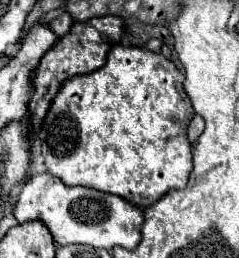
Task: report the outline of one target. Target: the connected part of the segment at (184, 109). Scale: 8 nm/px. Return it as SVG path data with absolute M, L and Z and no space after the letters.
M114 46L102 68L66 80L54 98L38 130L48 172L66 186L80 184L110 192L134 202L134 206L142 210L152 206L166 192L182 190L192 172L192 146L186 128L194 116L194 108L182 82L184 74L162 54L134 46Z

